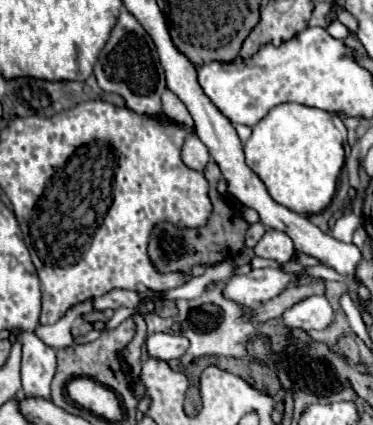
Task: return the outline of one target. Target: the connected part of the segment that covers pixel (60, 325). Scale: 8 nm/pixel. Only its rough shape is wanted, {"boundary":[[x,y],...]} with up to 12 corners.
{"boundary":[[90,299],[68,309],[60,321],[36,329],[54,349],[74,345],[76,315],[92,311]]}

